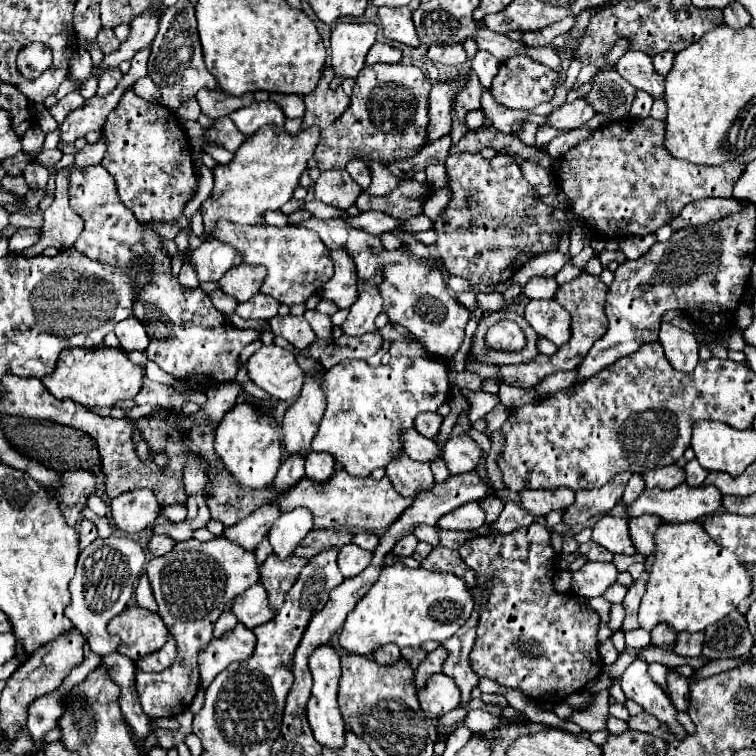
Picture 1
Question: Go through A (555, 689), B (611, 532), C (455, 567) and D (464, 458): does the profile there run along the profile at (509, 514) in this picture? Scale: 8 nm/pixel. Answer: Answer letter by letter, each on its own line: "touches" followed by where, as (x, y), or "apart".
A: touches (513, 531)
B: apart
C: apart
D: apart

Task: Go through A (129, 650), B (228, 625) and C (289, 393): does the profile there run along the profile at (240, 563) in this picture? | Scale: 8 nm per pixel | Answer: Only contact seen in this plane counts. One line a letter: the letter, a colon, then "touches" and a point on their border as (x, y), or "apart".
A: touches (164, 623)
B: touches (215, 624)
C: apart

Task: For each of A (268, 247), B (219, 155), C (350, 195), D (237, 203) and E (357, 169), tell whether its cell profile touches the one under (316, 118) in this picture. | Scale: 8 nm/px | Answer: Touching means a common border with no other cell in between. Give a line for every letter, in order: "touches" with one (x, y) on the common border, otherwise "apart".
A: apart
B: apart
C: apart
D: touches (311, 127)
E: apart

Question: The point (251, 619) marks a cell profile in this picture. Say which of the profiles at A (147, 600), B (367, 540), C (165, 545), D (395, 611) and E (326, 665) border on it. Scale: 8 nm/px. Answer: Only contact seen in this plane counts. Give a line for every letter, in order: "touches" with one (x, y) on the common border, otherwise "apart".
A: apart
B: apart
C: apart
D: apart
E: apart

